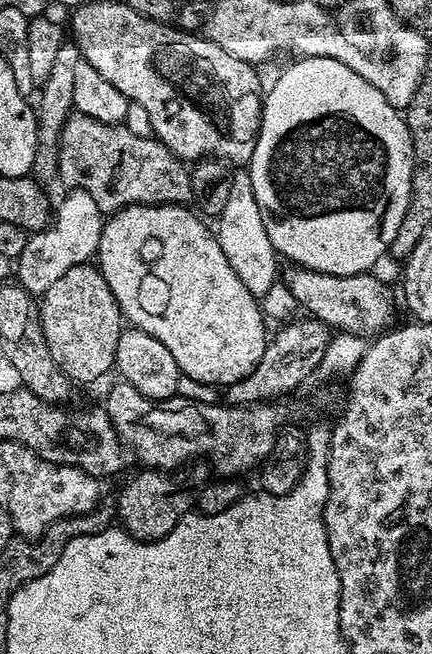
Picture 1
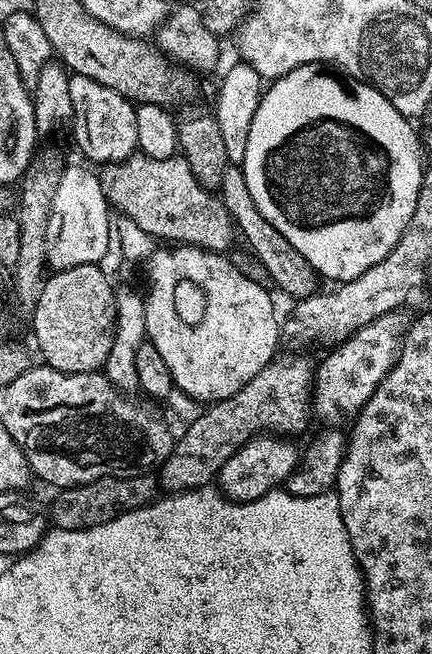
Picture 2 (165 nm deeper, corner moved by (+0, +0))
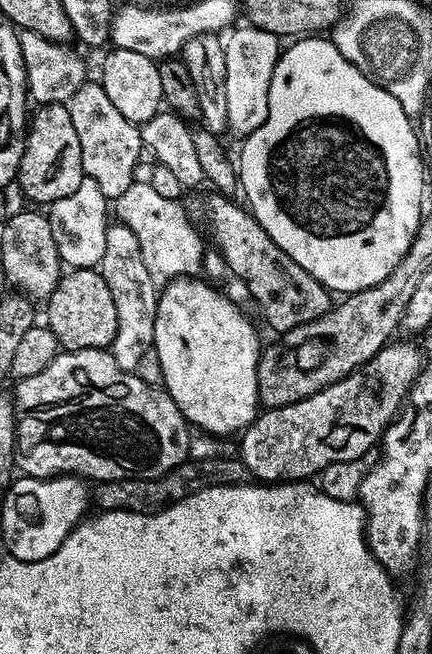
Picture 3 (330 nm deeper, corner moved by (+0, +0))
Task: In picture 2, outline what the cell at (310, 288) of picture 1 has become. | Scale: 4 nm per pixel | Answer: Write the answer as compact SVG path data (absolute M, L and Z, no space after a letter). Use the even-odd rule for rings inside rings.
M243 167L225 168L218 195L228 213L231 214L232 222L236 225L242 240L244 236L247 250L264 268L264 276L272 279L286 295L292 296L291 298L313 295L318 288L316 285L317 273L313 272L310 262L306 262L306 258L302 258L302 254L298 254L298 250L294 250L294 246L290 246L290 242L286 242L286 238L282 238L282 234L278 234L278 230L274 230L274 226L264 217L262 210L258 210L258 206L254 206L254 197L250 194L250 186L246 186L246 174Z

